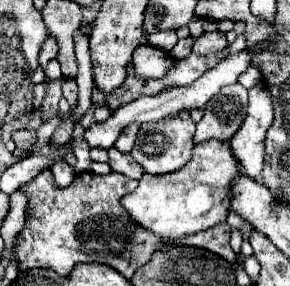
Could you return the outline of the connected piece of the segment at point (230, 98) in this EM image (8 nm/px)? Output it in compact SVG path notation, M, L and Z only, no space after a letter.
M239 83L221 87L213 99L205 105L205 115L197 123L193 141L203 143L209 139L229 141L241 127L247 115L247 89Z

